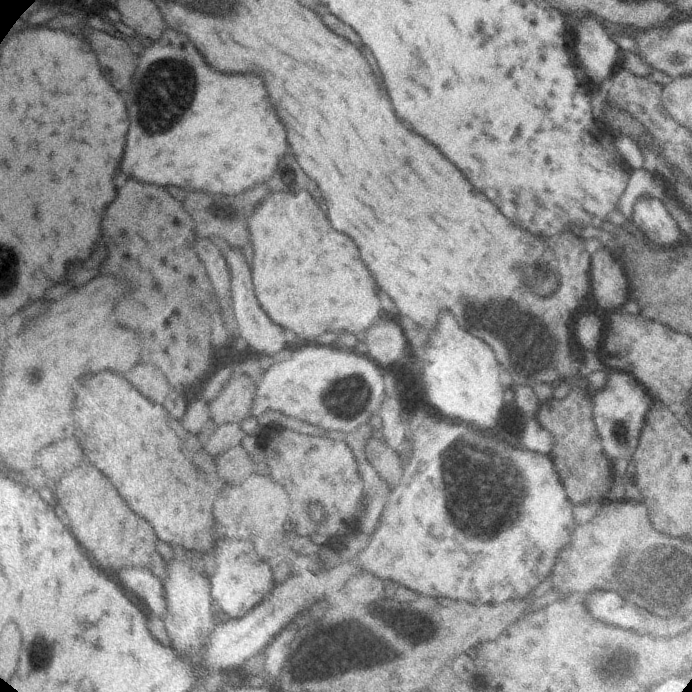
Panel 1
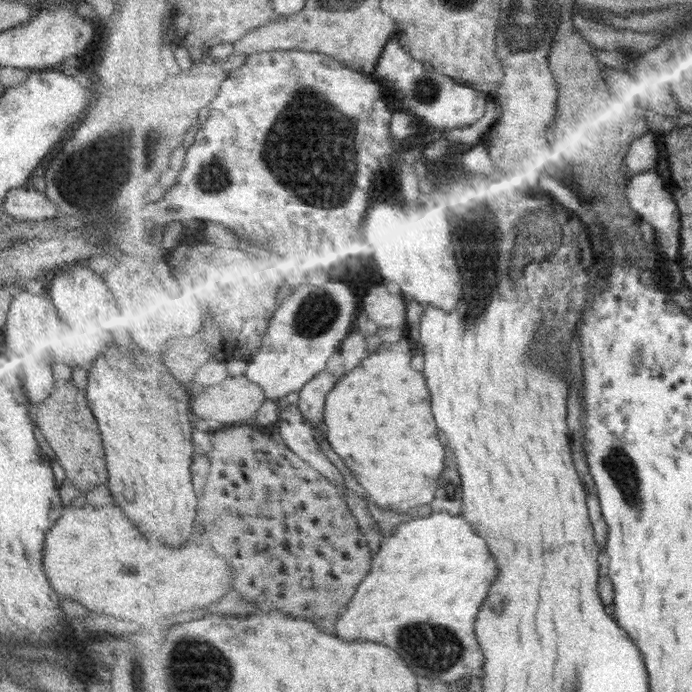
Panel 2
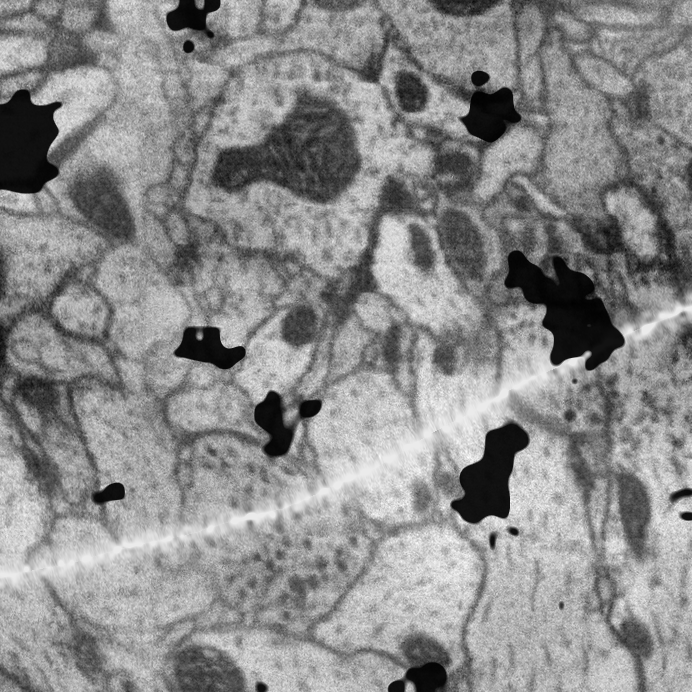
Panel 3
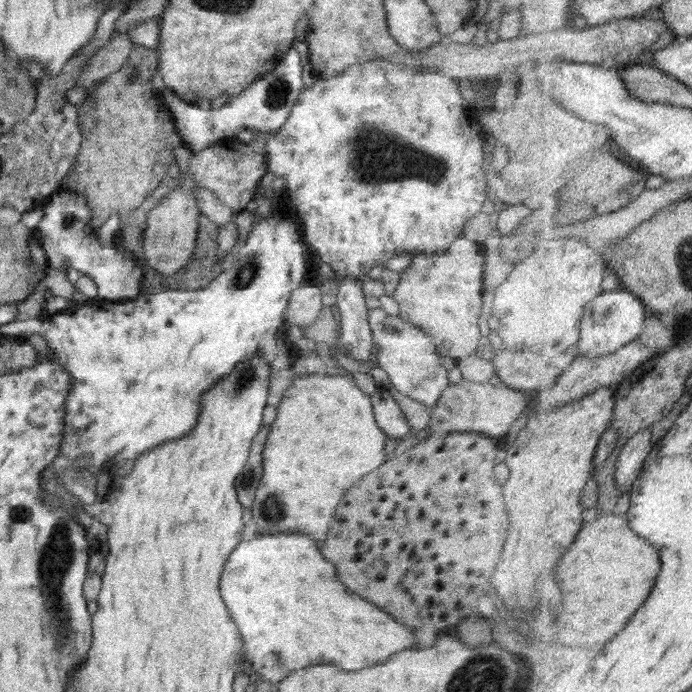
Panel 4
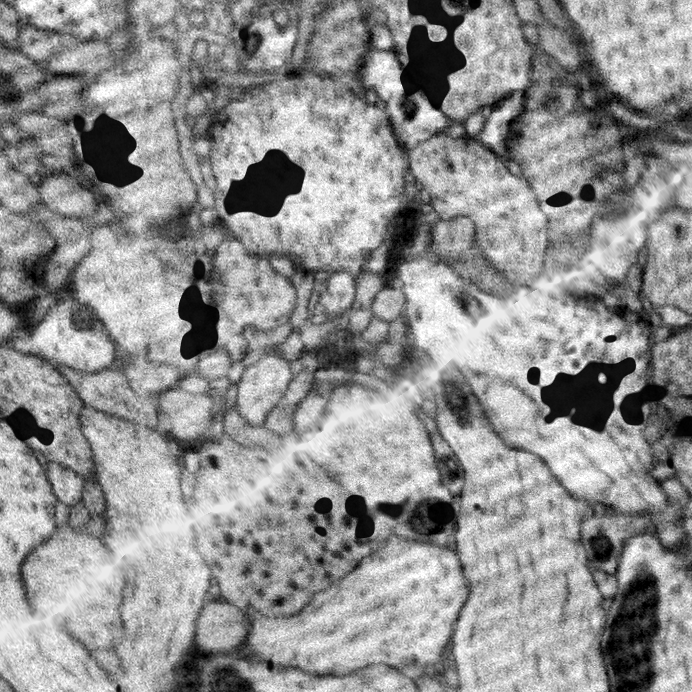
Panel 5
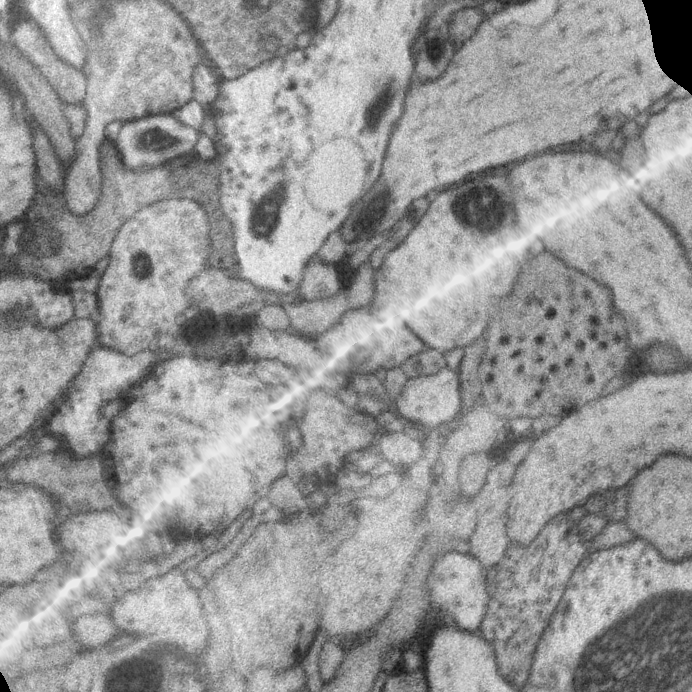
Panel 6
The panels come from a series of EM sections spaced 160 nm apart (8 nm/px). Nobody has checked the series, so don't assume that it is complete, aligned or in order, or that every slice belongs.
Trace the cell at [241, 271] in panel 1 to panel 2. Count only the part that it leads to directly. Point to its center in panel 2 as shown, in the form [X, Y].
[313, 398]

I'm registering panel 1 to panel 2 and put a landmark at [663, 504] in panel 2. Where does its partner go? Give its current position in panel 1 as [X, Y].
[412, 3]

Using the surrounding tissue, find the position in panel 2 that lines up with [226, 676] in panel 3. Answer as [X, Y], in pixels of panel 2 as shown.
[228, 674]

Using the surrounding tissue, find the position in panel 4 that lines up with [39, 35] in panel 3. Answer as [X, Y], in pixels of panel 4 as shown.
[646, 33]

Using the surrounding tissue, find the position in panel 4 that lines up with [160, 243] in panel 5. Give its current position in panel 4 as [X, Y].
[526, 240]

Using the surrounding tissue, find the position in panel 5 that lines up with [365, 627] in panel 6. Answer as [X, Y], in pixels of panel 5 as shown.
[73, 253]

